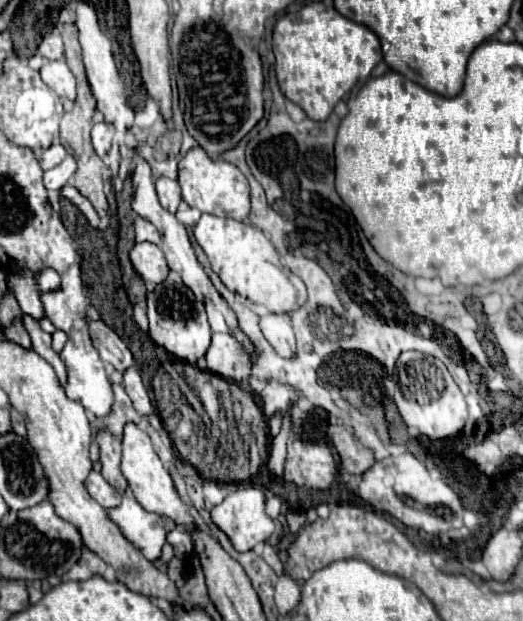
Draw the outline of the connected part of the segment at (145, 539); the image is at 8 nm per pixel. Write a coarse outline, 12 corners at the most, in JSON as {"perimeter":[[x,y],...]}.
{"perimeter":[[130,489],[108,517],[148,561],[162,555],[164,521]]}

